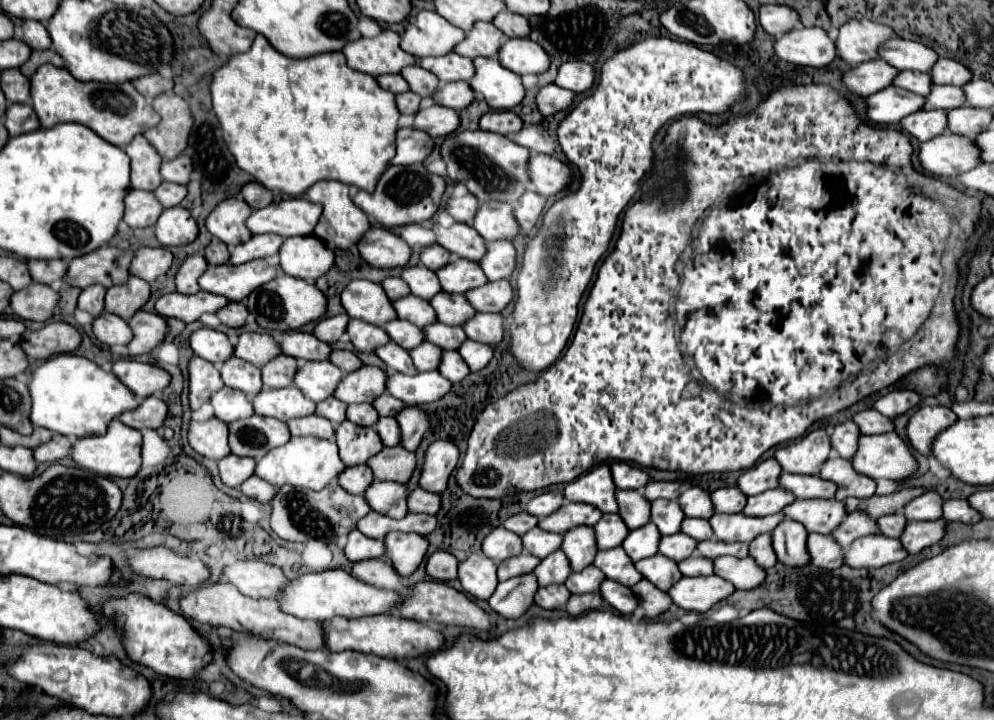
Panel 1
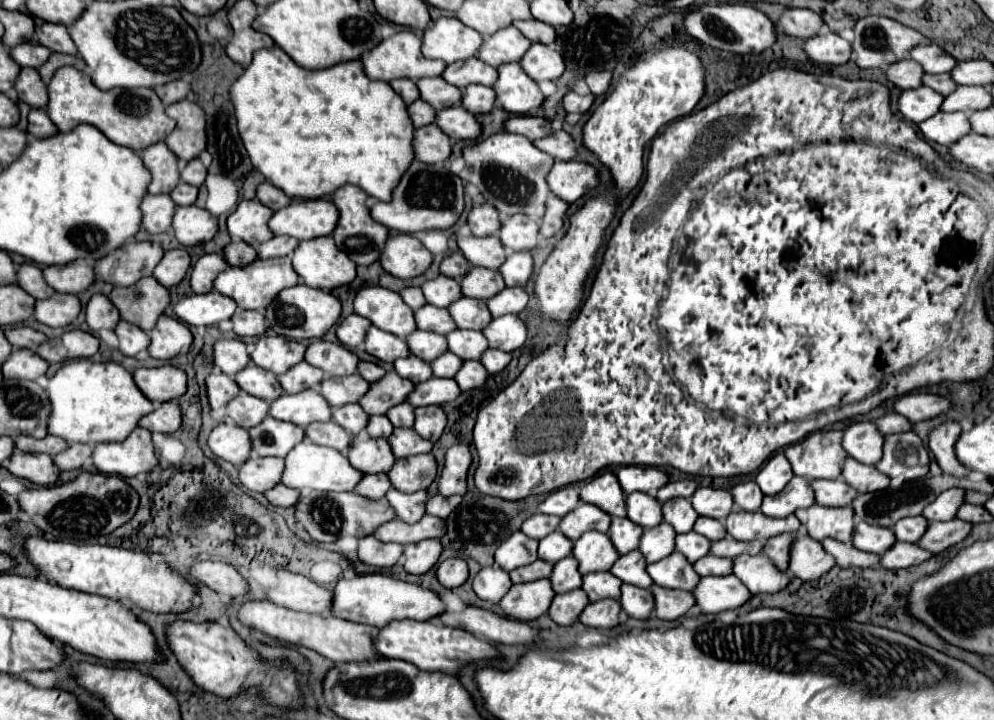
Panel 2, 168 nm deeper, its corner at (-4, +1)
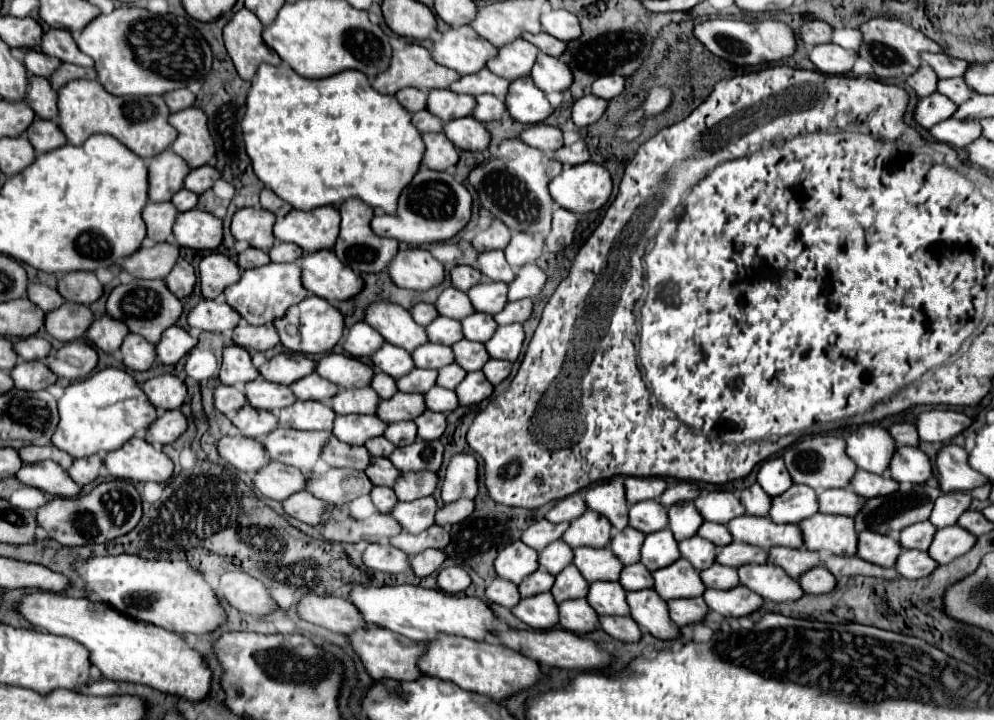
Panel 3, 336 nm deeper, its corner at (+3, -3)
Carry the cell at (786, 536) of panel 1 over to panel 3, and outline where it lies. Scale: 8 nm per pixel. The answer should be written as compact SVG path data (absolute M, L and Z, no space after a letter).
M820 563L818 567L812 567L810 571L804 571L800 577L798 577L798 583L802 587L804 593L828 593L834 589L836 585L836 579L830 571L826 571L826 567Z

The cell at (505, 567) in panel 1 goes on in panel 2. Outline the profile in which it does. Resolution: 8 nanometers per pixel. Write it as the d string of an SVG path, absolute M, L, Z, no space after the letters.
M537 559L535 563L527 565L527 567L521 567L521 569L515 569L511 571L511 581L513 583L529 583L529 581L537 581L537 579L547 579L551 577L551 571L553 571L553 565L543 561L543 559Z

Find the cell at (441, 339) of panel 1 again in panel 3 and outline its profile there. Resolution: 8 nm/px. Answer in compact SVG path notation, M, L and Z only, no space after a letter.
M460 339L458 343L454 343L452 351L454 351L454 361L464 371L478 371L490 359L490 355L482 343L474 343L468 339Z

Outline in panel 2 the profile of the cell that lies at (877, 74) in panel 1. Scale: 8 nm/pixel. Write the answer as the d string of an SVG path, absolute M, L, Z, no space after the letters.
M903 59L899 63L893 63L893 65L889 65L889 69L885 73L887 73L887 79L893 81L901 89L921 87L923 85L923 75L925 75L923 67L913 59Z

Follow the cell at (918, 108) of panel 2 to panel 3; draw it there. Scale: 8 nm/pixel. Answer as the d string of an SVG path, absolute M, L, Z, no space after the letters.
M932 93L928 97L920 97L918 99L918 103L914 105L912 119L918 125L922 125L924 129L928 129L928 127L936 125L938 121L948 119L954 111L956 111L956 105L950 99L946 99L940 93Z

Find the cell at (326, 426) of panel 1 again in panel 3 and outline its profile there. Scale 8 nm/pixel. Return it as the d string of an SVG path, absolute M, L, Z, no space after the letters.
M334 435L326 441L326 447L322 447L322 461L330 467L352 467L352 469L366 469L370 463L368 451L364 445L348 445L338 441Z

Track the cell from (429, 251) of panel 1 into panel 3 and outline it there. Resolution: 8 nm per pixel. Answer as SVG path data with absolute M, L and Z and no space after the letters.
M456 265L450 269L450 279L456 289L468 291L472 285L476 285L482 279L482 273L470 265Z

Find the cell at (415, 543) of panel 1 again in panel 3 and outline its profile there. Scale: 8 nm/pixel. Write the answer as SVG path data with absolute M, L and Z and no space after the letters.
M426 549L426 551L410 557L410 569L414 571L416 577L428 577L440 569L444 559L446 559L446 555L440 549Z

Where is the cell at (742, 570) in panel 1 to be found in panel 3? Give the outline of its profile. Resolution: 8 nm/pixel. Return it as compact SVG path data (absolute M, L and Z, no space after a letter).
M764 563L764 565L742 565L736 569L740 577L740 585L746 585L762 599L770 599L776 603L796 601L804 593L798 587L798 581L788 577L782 567Z

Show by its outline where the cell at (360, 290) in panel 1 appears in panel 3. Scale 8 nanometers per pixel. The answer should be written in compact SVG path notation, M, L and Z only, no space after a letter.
M390 301L368 303L364 309L364 319L384 337L384 341L398 345L408 353L412 353L416 347L428 341L424 327L412 319L408 309L396 303Z

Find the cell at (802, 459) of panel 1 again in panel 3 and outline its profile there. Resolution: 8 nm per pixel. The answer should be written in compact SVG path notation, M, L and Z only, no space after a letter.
M834 435L804 437L786 449L782 459L784 459L786 469L790 471L790 477L794 483L810 485L816 491L824 491L824 489L832 489L832 487L846 487L856 471L852 459L848 459L848 455L844 453L844 439L834 437Z

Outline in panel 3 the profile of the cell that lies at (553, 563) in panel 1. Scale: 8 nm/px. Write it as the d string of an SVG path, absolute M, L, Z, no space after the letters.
M572 563L556 575L552 587L552 597L556 599L556 603L562 603L562 599L586 597L586 593L588 593L588 581L582 579L580 571Z

